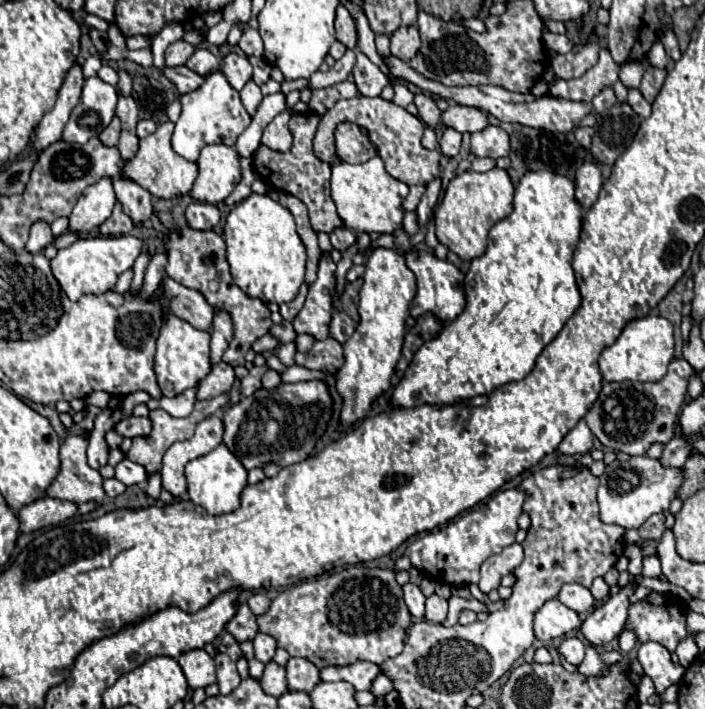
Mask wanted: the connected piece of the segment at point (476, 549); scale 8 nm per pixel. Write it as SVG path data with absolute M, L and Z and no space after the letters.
M507 489L491 495L491 499L479 503L477 507L469 509L467 513L459 515L457 519L429 531L415 539L407 549L405 555L413 561L417 561L419 571L423 571L427 577L435 581L443 581L449 585L469 585L479 583L479 567L481 563L499 553L505 545L511 545L515 541L517 533L517 517L521 515L521 507L525 501L525 493L517 489Z

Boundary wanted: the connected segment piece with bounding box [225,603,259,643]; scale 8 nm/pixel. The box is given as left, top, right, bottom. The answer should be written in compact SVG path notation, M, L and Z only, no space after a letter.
M241 603L237 607L237 613L233 615L233 619L227 623L225 627L239 643L241 641L253 641L253 637L257 635L257 621L255 621L255 615L249 611L247 603Z

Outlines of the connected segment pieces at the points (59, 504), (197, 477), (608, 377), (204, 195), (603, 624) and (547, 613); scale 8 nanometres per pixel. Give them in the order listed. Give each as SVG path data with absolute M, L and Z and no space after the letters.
M45 497L45 499L37 499L29 505L25 505L17 515L19 515L21 531L31 533L41 527L59 525L59 523L71 519L75 513L77 513L77 503Z
M219 445L211 453L189 461L185 467L185 477L189 483L189 499L207 509L209 515L229 513L241 505L241 491L247 485L247 471L225 445Z
M647 315L625 325L619 339L599 357L601 375L605 381L659 381L669 361L673 359L673 325L661 315Z
M209 145L201 149L199 175L191 187L191 197L203 203L221 203L241 181L237 151L229 145Z
M625 587L619 595L609 597L609 601L601 609L595 609L583 621L579 631L589 641L589 645L603 647L623 631L631 593L633 593L633 587Z
M549 599L535 613L535 637L541 641L551 641L557 637L565 637L581 625L581 617L577 611L565 607L559 599Z

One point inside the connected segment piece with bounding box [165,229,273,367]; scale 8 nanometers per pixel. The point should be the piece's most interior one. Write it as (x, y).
(197, 259)

